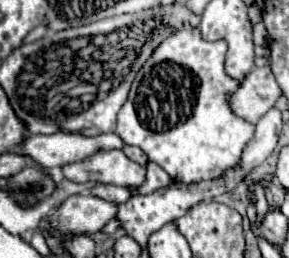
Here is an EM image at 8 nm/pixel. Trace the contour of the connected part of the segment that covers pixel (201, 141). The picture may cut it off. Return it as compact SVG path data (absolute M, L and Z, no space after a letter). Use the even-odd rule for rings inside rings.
M184 23L152 51L150 59L136 73L128 101L118 113L116 133L122 141L126 145L140 147L150 161L160 165L172 177L172 181L196 183L202 179L220 177L224 169L232 169L232 165L240 163L242 149L252 139L254 125L234 115L228 105L228 97L242 85L242 81L228 77L224 69L226 51L226 41L204 41L198 27Z

